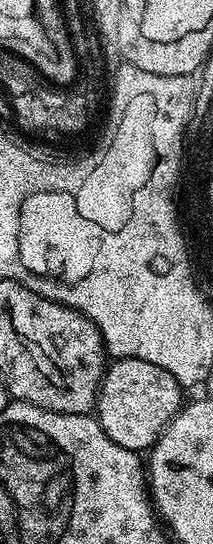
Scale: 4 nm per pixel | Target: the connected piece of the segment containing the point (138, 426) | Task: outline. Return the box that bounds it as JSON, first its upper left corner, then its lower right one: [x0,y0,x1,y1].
[94,359,180,453]

